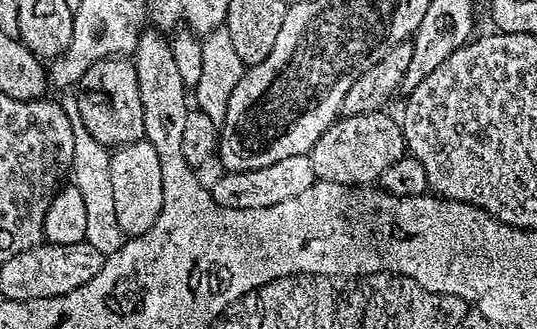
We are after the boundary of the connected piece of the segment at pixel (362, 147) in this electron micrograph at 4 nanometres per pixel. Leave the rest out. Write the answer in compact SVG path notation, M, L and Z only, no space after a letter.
M386 113L342 116L331 124L308 153L316 180L365 187L378 182L387 167L406 156L402 124Z

